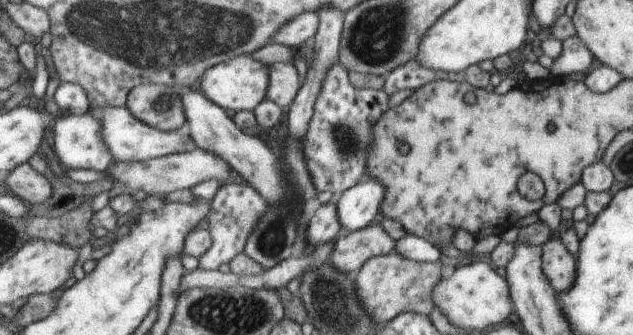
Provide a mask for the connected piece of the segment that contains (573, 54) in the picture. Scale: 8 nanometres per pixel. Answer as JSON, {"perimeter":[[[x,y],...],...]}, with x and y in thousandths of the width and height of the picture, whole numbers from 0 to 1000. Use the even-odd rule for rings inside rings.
{"perimeter":[[[912,107],[886,122],[886,152],[875,173],[869,215],[872,230],[899,230],[900,221],[926,221],[935,191],[935,158]]]}

